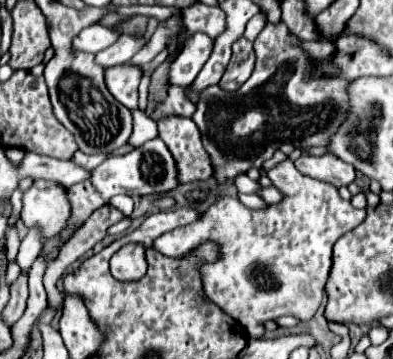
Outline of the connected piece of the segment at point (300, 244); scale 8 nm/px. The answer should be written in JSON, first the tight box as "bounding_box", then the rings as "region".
{"bounding_box":[155,159,365,339],"region":[[[291,159],[273,167],[269,171],[269,179],[273,187],[277,187],[283,193],[283,199],[279,203],[255,211],[245,207],[235,197],[221,197],[219,201],[211,203],[211,207],[195,223],[177,227],[155,239],[155,250],[161,251],[165,257],[171,259],[187,257],[189,253],[197,251],[197,247],[203,245],[205,241],[213,241],[219,247],[219,259],[215,263],[199,265],[203,291],[229,317],[241,323],[247,329],[249,337],[253,339],[265,333],[263,323],[269,319],[277,319],[281,315],[293,315],[301,321],[309,321],[317,313],[321,299],[325,295],[325,283],[331,271],[331,249],[335,241],[343,233],[355,229],[365,219],[365,209],[355,209],[351,201],[343,201],[339,197],[337,187],[333,187],[331,183],[311,179],[299,173]]]}

